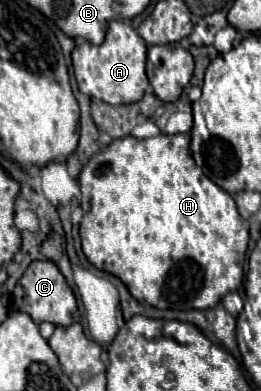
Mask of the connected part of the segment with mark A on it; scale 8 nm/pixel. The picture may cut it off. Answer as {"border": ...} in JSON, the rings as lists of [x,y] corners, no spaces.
{"border":[[[111,20],[107,28],[105,42],[101,46],[93,46],[89,42],[77,46],[73,50],[73,68],[75,80],[83,94],[91,98],[99,98],[107,104],[133,104],[143,98],[145,88],[149,86],[145,76],[145,54],[147,44],[135,32],[135,28],[121,20]]]}

